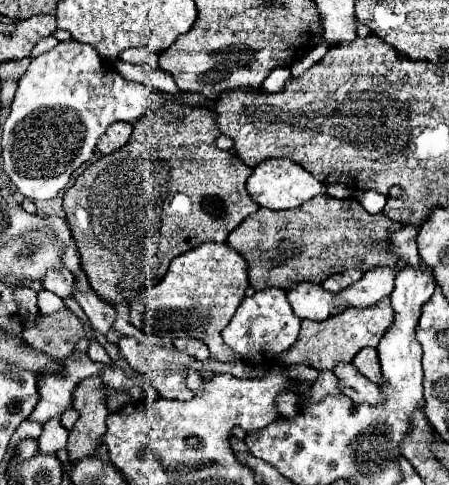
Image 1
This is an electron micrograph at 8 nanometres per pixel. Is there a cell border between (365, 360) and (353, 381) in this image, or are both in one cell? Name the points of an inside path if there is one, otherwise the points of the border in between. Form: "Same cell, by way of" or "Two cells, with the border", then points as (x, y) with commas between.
Two cells, with the border (353, 362), (353, 366), (362, 375), (364, 375), (364, 377), (367, 377), (368, 379), (370, 379), (370, 381), (377, 383), (379, 386)

